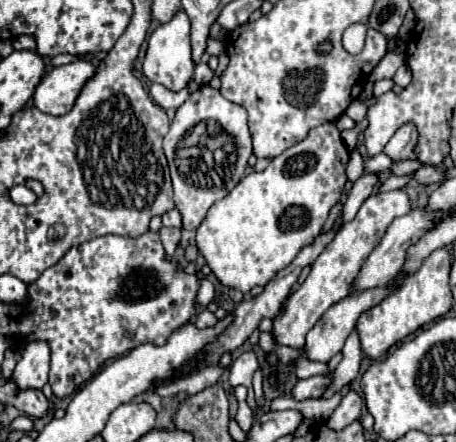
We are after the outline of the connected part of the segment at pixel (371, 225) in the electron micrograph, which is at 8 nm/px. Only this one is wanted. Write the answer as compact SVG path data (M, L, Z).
M401 189L397 191L379 191L365 199L359 213L353 221L347 221L335 237L329 241L329 245L323 249L323 253L315 259L311 265L311 273L307 275L305 283L285 301L285 311L281 311L273 321L273 335L281 345L291 345L295 349L301 349L305 345L307 331L321 319L321 315L337 301L347 297L351 293L349 285L357 277L361 265L367 261L375 245L383 239L383 233L391 225L395 217L407 215L411 211L409 195Z

